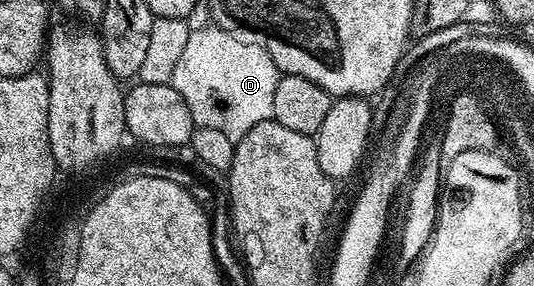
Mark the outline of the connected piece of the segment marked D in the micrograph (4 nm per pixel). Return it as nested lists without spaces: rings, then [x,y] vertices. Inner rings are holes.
[[[216,26],[208,27],[190,31],[170,83],[187,102],[196,127],[223,130],[236,142],[259,122],[272,119],[275,86],[281,73],[264,45],[253,40],[245,42],[236,33]]]

